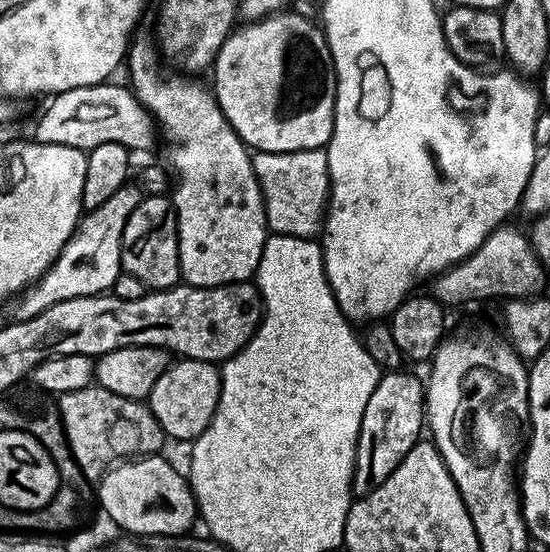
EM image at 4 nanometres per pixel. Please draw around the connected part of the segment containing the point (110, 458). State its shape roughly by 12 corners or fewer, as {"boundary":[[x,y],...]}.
{"boundary":[[90,385],[56,396],[86,480],[160,452],[142,400]]}

